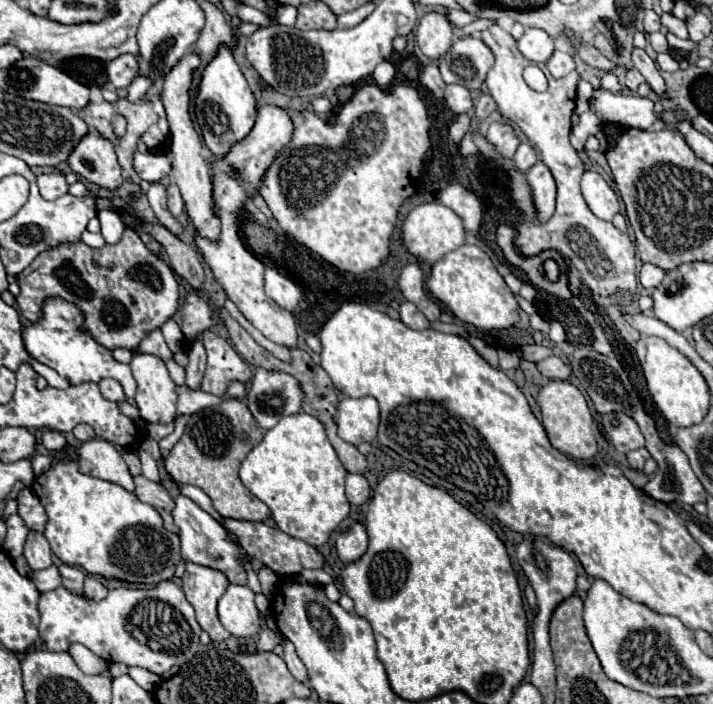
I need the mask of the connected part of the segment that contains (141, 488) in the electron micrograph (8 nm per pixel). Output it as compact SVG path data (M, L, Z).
M135 476L135 486L137 486L135 496L137 496L141 502L151 504L151 506L161 514L161 518L163 518L163 522L165 522L165 528L167 528L169 532L177 532L177 526L173 524L173 516L171 516L171 512L173 512L173 508L175 508L175 502L173 502L173 498L169 496L169 492L167 492L161 484L155 484L155 482L147 480L145 476Z

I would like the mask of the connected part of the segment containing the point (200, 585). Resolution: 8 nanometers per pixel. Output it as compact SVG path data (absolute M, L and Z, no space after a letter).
M189 562L187 572L181 580L183 580L183 592L189 604L195 608L199 626L211 636L213 642L229 640L231 634L223 628L223 624L217 618L217 602L223 596L225 588L229 586L225 574Z

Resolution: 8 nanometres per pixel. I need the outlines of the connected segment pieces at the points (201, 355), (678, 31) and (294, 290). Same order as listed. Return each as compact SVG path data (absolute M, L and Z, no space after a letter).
M197 338L189 348L189 364L187 364L185 372L187 372L185 384L189 388L197 390L199 384L201 384L201 378L205 374L205 348L203 348L201 338Z
M663 12L663 14L661 14L661 24L663 24L663 26L667 26L667 28L669 28L669 32L673 32L675 36L679 36L679 38L687 38L685 22L683 22L683 20L679 20L679 18L675 18L673 14Z
M267 268L265 270L265 294L275 300L281 308L293 312L301 300L301 290L295 286L289 278L281 276L277 270Z

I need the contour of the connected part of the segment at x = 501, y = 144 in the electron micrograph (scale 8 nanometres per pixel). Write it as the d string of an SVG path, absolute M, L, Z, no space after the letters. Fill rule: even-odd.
M499 122L491 124L485 138L503 158L511 158L519 146L519 138L515 136L509 124L499 124Z

